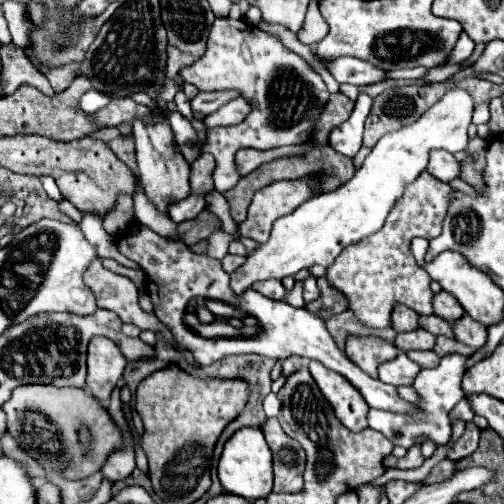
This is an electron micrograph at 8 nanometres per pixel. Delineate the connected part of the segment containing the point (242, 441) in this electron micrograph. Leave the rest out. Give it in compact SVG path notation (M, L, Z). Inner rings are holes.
M239 428L225 442L217 470L225 492L239 494L247 500L265 498L273 488L273 462L271 462L271 450L265 442L261 428Z

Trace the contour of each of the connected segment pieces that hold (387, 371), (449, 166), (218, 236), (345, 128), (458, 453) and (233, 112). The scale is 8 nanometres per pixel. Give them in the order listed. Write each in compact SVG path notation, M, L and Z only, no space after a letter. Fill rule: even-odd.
M399 352L395 360L383 362L379 366L379 380L393 386L411 386L413 378L419 374L419 364L409 360L405 352Z
M435 150L429 156L429 172L441 182L451 182L453 178L459 176L459 162L455 160L453 154Z
M223 230L213 232L213 234L207 238L207 250L205 250L205 254L211 256L211 258L221 260L221 258L227 254L227 248L229 248L231 240L233 240L233 238L231 238L229 234L225 234Z
M369 96L357 100L357 106L355 106L351 118L331 132L329 144L335 152L349 156L349 158L355 158L355 154L359 152L361 142L363 142L363 124L365 124L369 110L371 110L371 98Z
M467 423L463 435L447 450L447 458L457 462L465 456L471 456L478 448L480 432L475 424Z
M231 100L227 102L223 108L219 108L217 112L209 114L205 118L205 126L213 128L213 126L231 126L237 122L243 122L247 118L247 114L251 112L251 106L247 104L247 100Z

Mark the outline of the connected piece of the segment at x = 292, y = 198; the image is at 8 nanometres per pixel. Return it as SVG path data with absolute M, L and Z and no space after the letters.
M313 176L295 182L275 182L259 190L249 206L247 220L239 224L239 238L247 236L257 240L259 244L267 242L273 222L309 200L319 190L319 184L321 180Z

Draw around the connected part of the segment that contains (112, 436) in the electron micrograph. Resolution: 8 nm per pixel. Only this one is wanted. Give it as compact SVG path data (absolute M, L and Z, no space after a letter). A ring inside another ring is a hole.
M51 384L17 386L11 398L3 404L3 412L7 414L7 432L17 440L21 450L25 450L43 468L61 470L67 480L81 480L83 476L91 476L91 472L101 470L109 452L115 452L115 448L123 448L123 434L119 432L119 426L111 420L99 400L85 392L85 388L57 388ZM81 428L89 432L87 444L83 444L79 438Z

